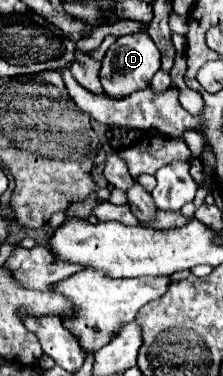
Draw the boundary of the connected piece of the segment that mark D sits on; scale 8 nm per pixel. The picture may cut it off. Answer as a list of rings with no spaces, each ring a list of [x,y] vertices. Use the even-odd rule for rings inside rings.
[[[132,34],[120,36],[106,52],[100,70],[100,82],[104,86],[104,94],[120,100],[122,96],[130,96],[136,90],[144,90],[150,86],[152,76],[160,70],[160,52],[154,46],[148,34]]]

